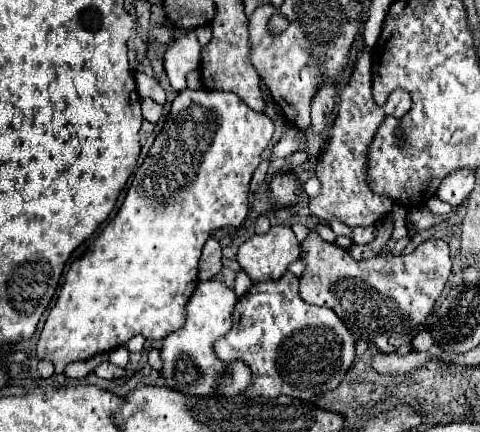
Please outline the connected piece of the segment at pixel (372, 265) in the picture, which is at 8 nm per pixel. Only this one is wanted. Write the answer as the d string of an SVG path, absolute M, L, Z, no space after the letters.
M312 231L310 237L302 243L302 259L306 263L306 271L300 277L300 297L310 305L330 307L344 321L354 341L362 339L374 345L380 353L396 353L400 345L412 343L412 339L424 331L426 319L434 311L436 299L440 297L452 271L448 245L442 239L428 239L420 243L412 253L380 253L378 257L356 261L346 249L338 247L336 243L326 243L318 237L316 231Z

